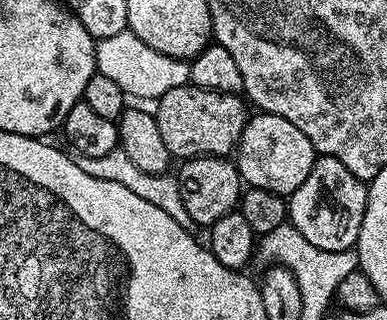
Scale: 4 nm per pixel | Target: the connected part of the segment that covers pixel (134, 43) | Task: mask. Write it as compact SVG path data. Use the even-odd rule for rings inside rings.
M130 30L97 40L95 61L97 74L113 79L129 98L138 97L154 101L172 88L185 86L189 79L187 60L166 57L165 54L150 49Z

